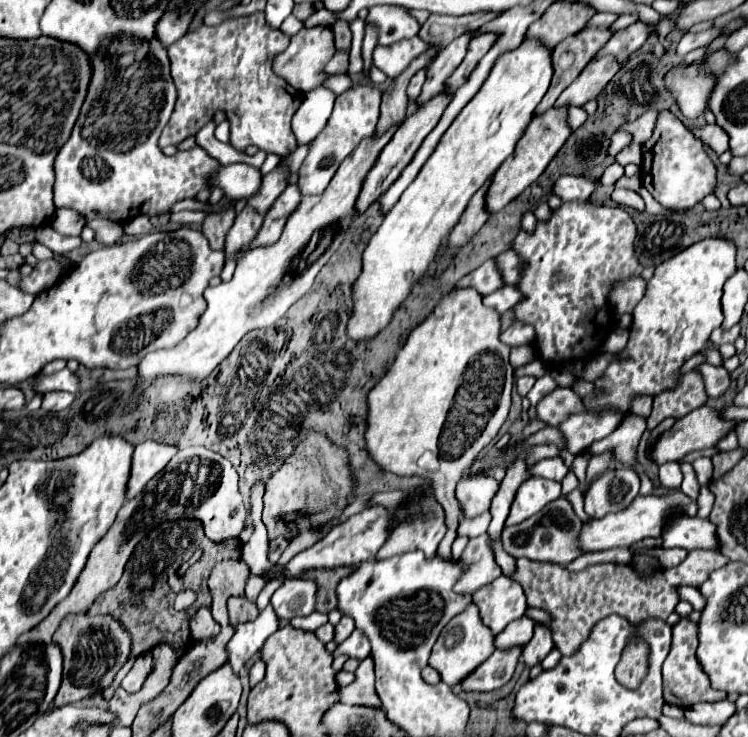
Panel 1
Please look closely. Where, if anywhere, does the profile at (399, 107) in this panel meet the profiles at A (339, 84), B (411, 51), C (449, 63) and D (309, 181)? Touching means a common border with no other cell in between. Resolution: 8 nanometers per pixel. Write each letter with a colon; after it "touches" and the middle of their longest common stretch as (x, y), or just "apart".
A: apart
B: touches (410, 63)
C: touches (433, 57)
D: touches (379, 112)

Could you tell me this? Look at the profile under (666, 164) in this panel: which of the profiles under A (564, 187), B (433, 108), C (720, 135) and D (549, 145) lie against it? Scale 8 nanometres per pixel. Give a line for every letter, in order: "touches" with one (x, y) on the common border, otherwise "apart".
A: apart
B: apart
C: touches (697, 137)
D: apart

